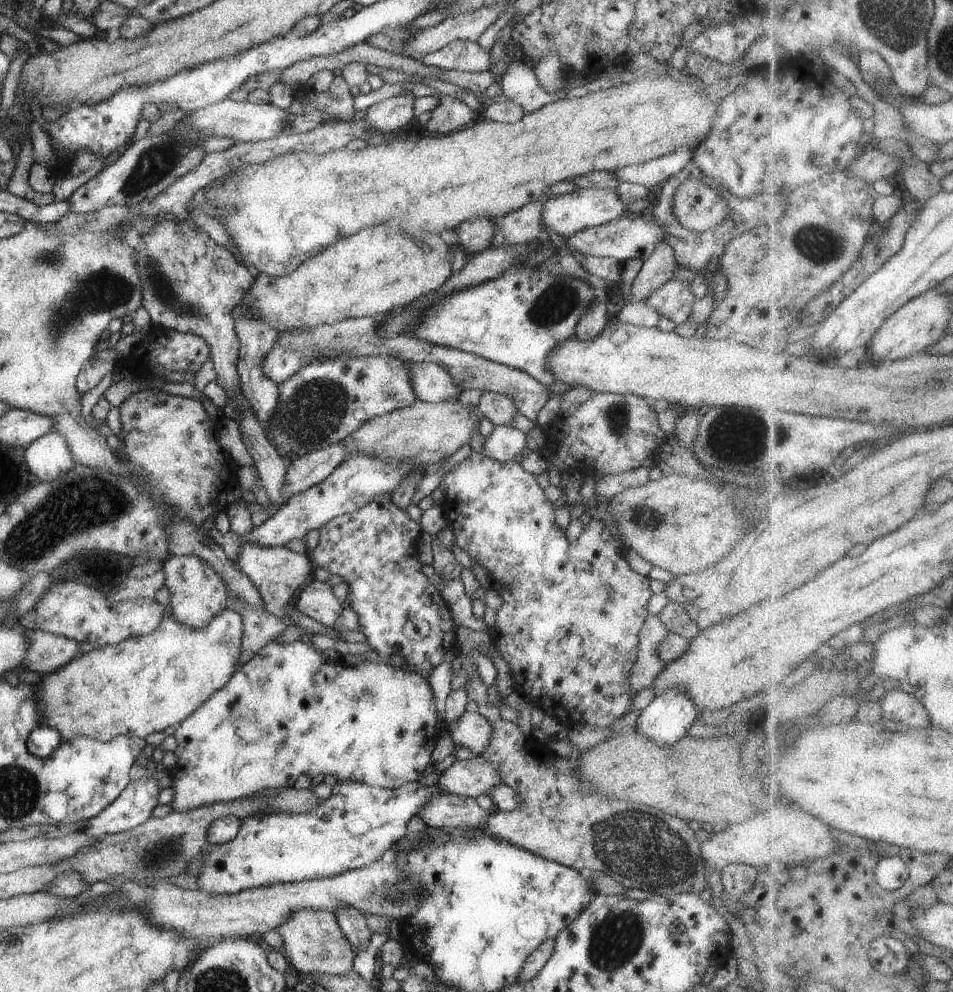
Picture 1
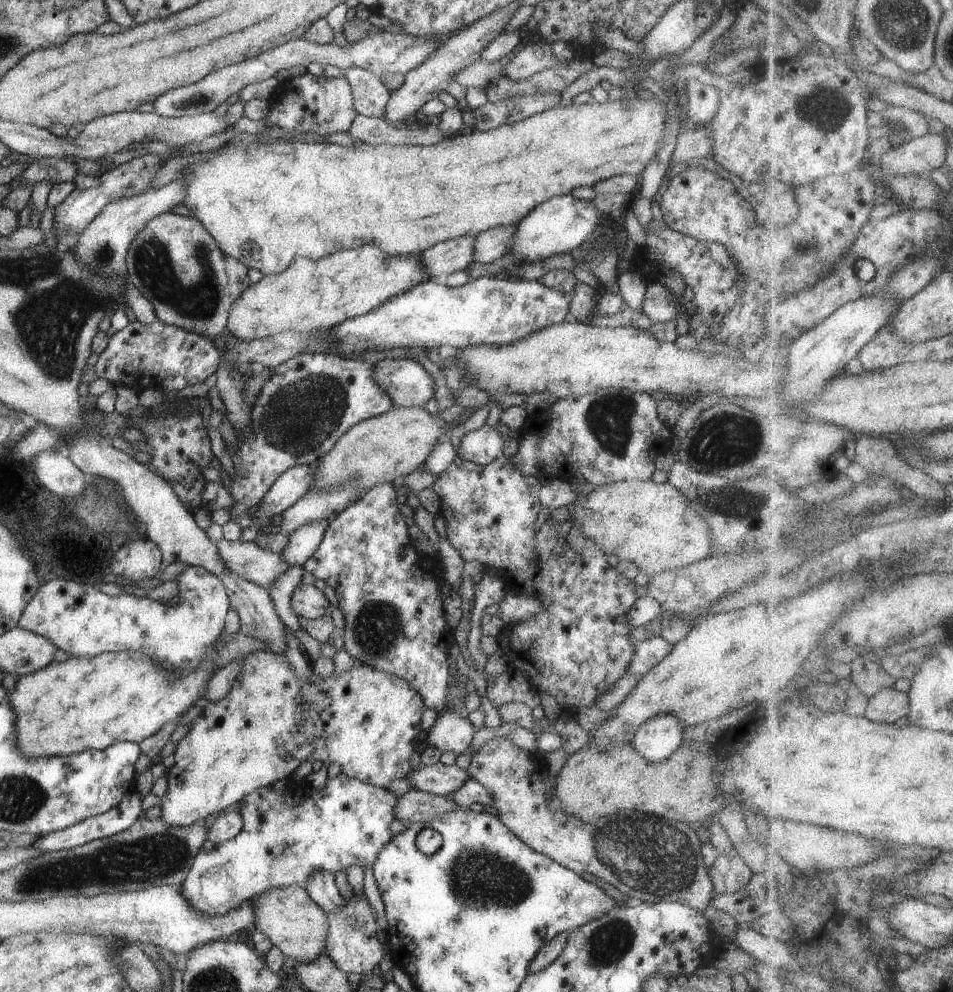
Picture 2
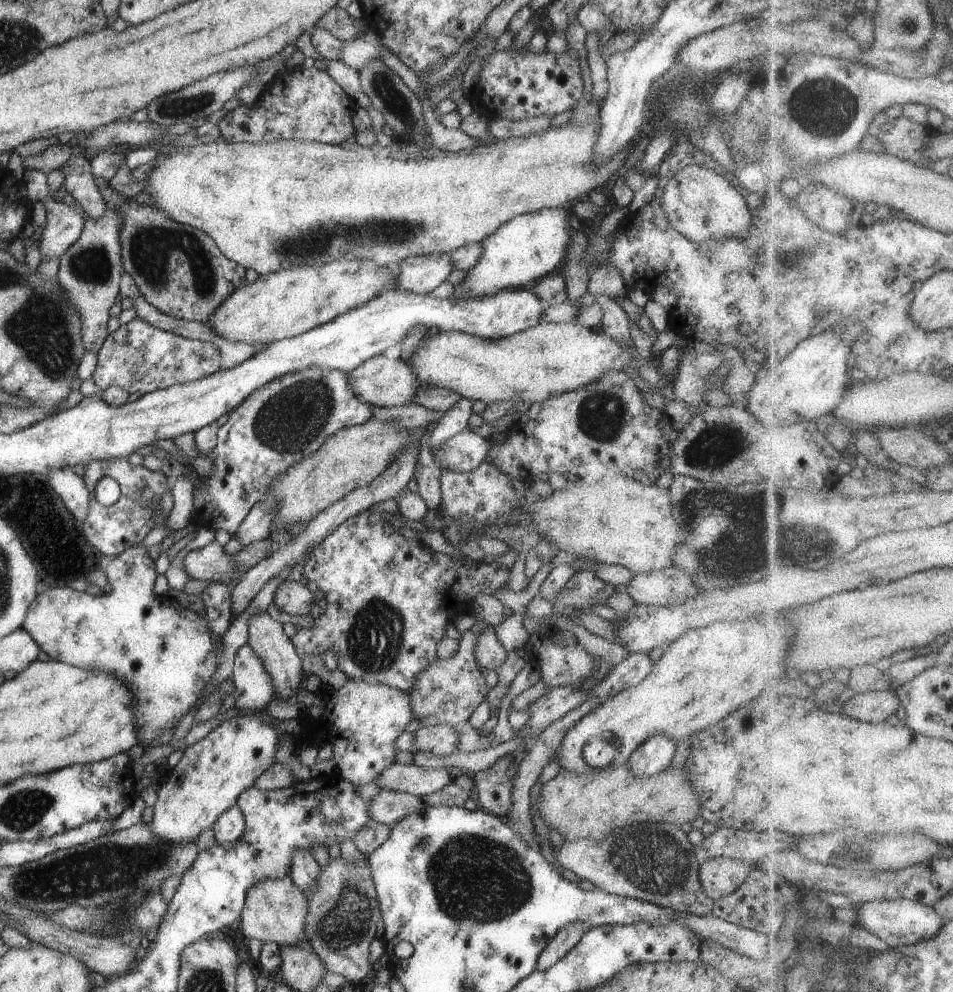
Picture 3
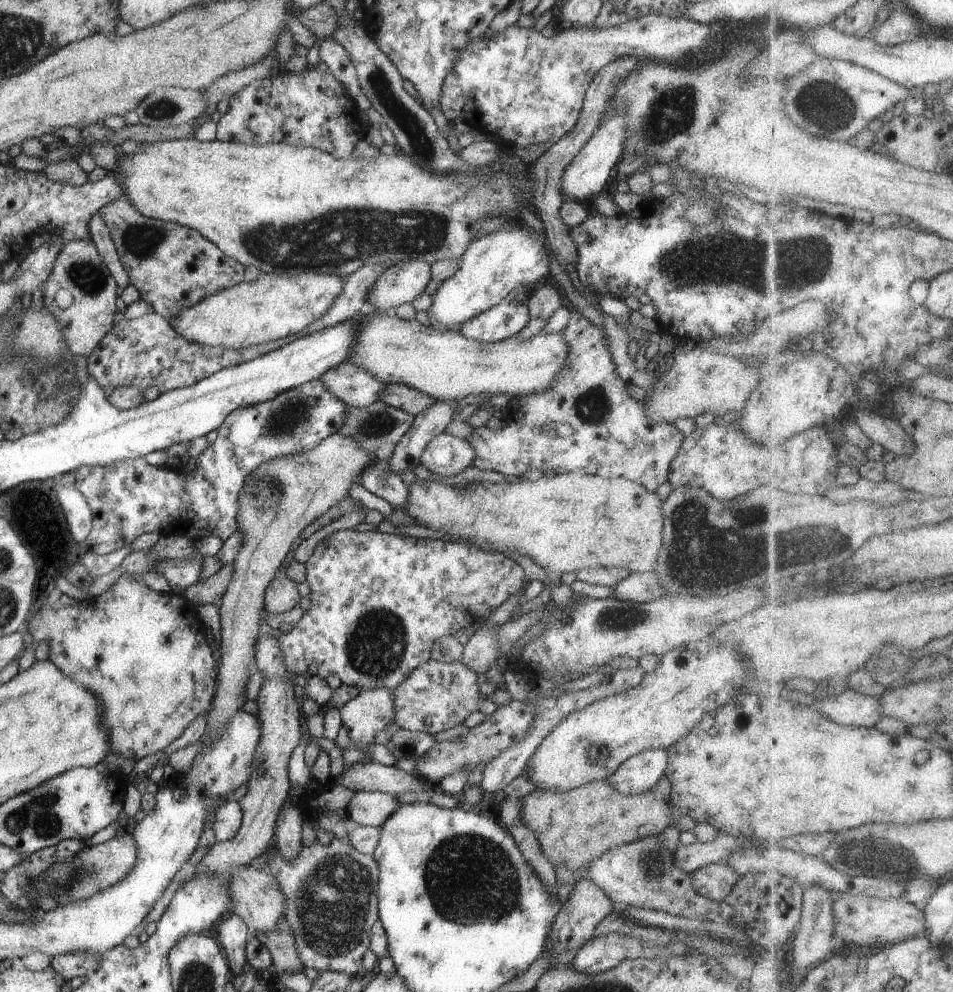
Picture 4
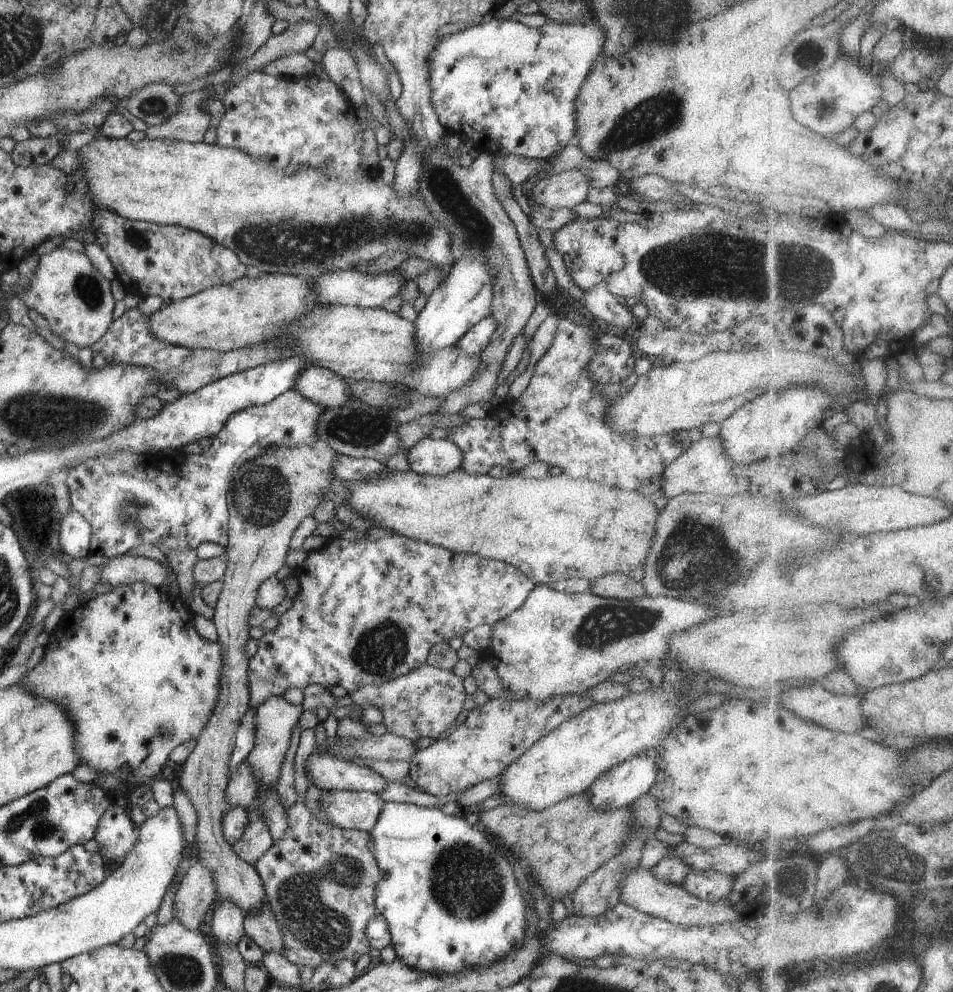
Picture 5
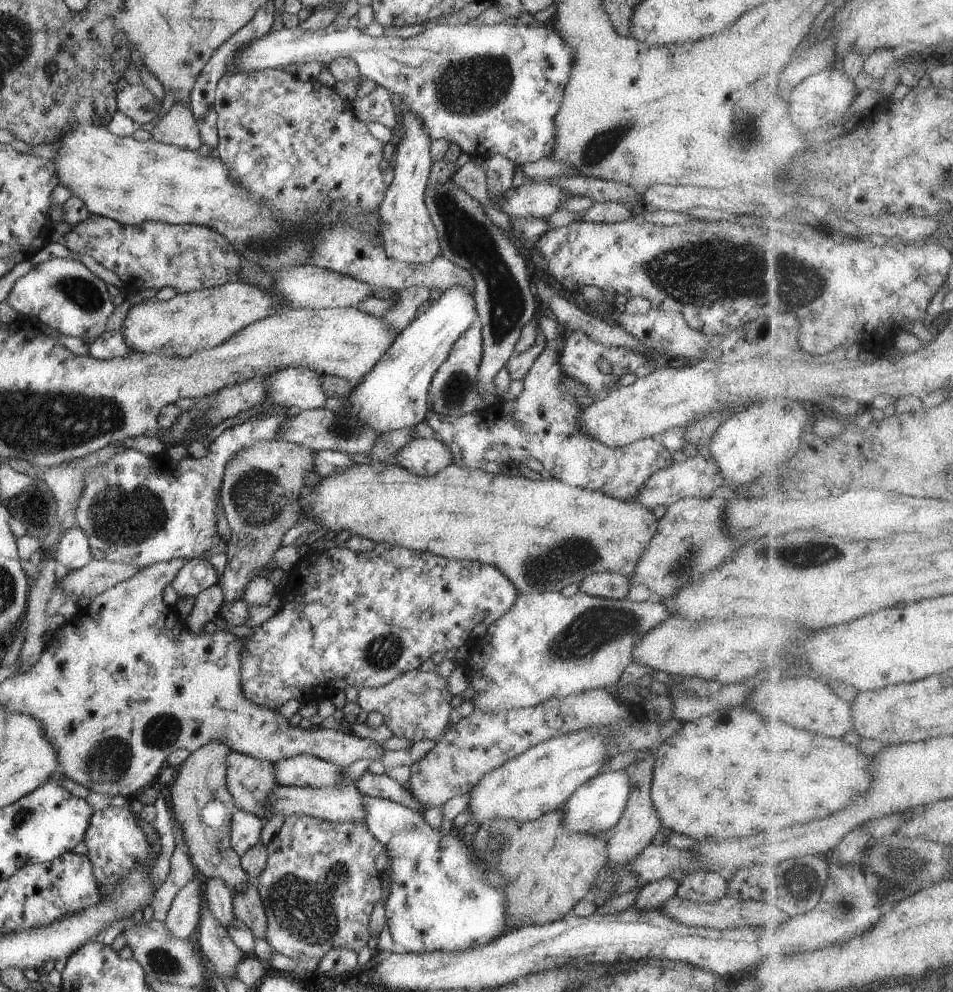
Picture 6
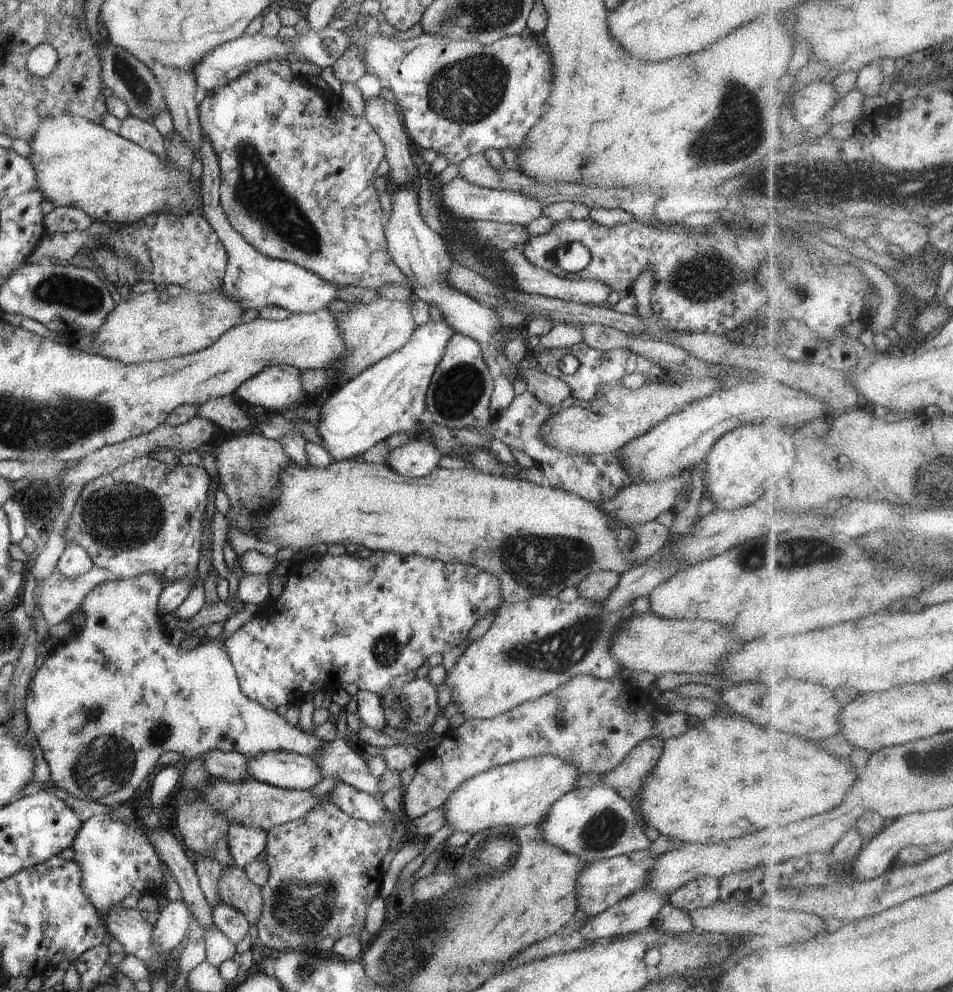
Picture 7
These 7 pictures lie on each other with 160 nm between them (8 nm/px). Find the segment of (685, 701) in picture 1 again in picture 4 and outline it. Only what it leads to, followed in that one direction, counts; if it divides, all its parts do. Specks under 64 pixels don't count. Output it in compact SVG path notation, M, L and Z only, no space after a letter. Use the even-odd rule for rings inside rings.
M648 749L625 760L605 779L623 795L639 795L654 789L665 774L667 762L665 749Z

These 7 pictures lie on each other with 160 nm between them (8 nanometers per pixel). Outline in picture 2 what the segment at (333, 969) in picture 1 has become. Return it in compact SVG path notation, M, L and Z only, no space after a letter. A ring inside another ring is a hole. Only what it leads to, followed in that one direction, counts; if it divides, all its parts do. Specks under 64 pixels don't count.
M302 885L273 888L252 899L255 914L255 932L262 932L284 956L296 963L316 960L325 950L328 932L327 914L318 906Z

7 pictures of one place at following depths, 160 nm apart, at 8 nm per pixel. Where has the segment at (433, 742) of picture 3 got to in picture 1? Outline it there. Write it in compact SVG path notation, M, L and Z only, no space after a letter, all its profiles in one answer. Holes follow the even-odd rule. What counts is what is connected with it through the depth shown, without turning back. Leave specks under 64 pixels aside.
M465 712L453 727L447 726L452 742L458 747L468 748L474 755L482 754L492 736L492 722L479 713Z

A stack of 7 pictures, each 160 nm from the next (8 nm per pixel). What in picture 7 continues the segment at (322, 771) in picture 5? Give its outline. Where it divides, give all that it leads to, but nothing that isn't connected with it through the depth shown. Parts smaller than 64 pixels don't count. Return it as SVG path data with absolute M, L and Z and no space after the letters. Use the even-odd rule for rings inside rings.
M288 751L249 757L245 768L249 778L288 790L310 791L324 778L309 756Z

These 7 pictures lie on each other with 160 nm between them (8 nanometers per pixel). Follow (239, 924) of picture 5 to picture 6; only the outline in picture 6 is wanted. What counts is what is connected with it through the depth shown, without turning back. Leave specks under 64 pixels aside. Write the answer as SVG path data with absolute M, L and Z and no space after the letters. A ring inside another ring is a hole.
M210 877L203 880L203 898L206 899L212 914L225 926L235 919L233 911L234 890L221 878Z

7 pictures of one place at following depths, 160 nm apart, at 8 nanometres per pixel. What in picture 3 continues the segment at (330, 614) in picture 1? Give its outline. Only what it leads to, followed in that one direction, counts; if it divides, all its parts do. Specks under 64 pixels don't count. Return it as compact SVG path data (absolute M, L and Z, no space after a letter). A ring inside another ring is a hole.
M283 581L276 589L273 605L291 615L308 615L314 604L314 593L300 581Z

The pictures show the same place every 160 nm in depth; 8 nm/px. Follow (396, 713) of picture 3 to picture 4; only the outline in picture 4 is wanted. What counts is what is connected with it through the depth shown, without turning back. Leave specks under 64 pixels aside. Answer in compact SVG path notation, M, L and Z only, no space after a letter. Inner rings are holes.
M390 689L358 690L356 698L349 700L338 711L341 722L349 732L352 743L363 748L354 748L365 754L365 760L372 760L367 753L368 744L374 745L374 735L386 729L386 725L393 722L395 717L394 697Z

